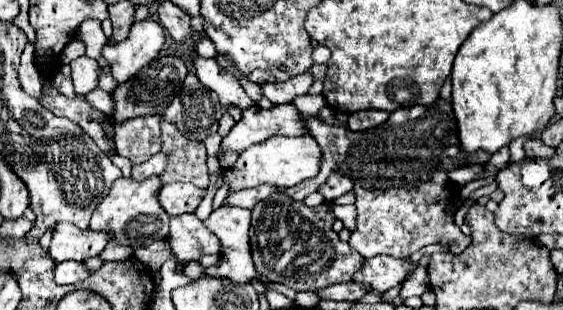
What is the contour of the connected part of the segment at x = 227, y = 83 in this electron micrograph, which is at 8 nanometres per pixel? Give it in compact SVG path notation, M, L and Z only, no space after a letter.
M195 51L189 53L189 57L195 61L195 67L197 67L197 77L199 81L215 91L219 95L219 101L221 105L237 105L241 109L245 107L255 107L255 101L251 101L247 97L247 93L243 91L243 87L239 85L239 81L235 77L231 77L229 73L225 73L217 63L215 59L199 59Z

